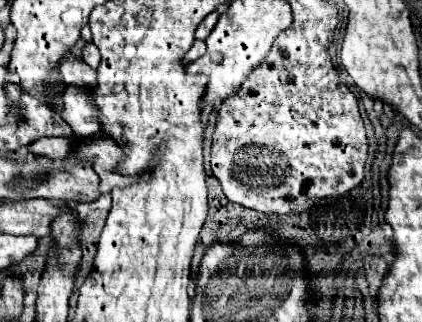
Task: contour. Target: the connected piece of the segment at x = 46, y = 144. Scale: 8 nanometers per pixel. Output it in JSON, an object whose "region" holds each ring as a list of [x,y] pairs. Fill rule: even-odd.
{"region":[[[43,137],[34,141],[29,146],[29,151],[34,154],[47,155],[53,159],[65,156],[70,147],[70,141],[66,137]]]}

